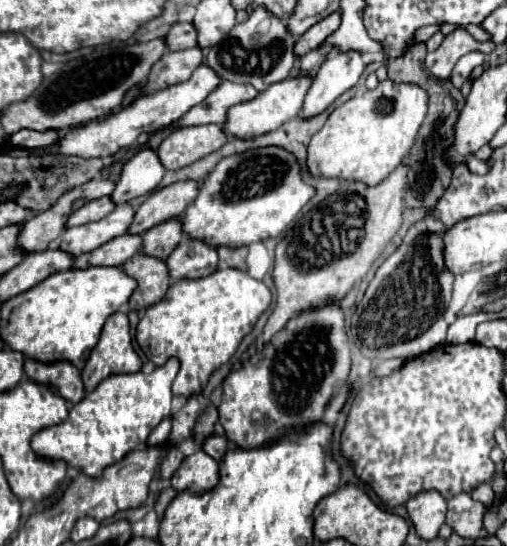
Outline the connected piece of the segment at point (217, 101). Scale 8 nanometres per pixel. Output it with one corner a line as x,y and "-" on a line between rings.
223,80
219,90
213,90
199,106
193,106
177,124
181,126
199,126
199,124
219,124
225,126
227,112
231,106
249,102
257,96
257,90
251,84
237,84

